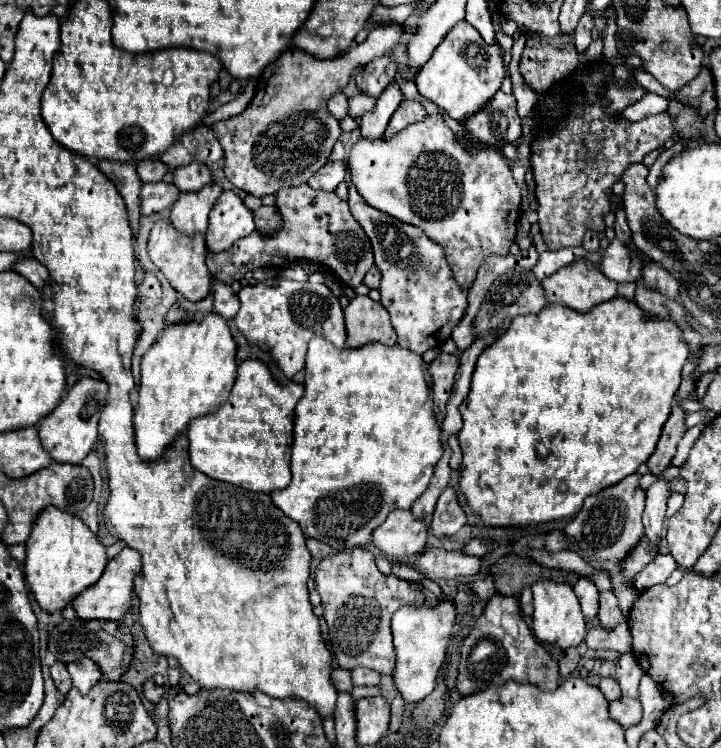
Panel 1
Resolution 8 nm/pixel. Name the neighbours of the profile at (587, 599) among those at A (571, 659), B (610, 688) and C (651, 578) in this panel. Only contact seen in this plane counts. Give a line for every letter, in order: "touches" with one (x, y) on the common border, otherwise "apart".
A: apart
B: apart
C: apart

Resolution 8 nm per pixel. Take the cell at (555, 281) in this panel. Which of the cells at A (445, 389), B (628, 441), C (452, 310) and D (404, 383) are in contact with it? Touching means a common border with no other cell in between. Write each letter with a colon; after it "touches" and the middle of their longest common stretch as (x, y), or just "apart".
A: apart
B: touches (577, 309)
C: apart
D: apart

